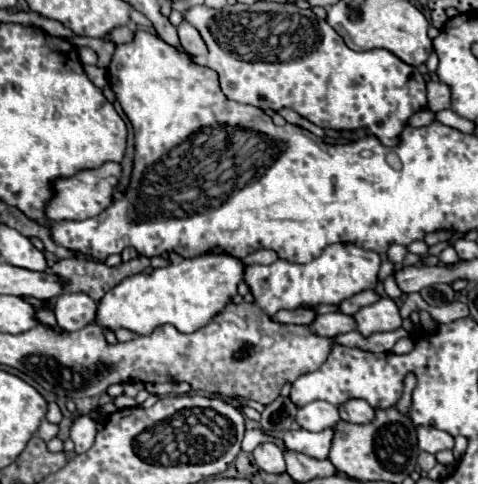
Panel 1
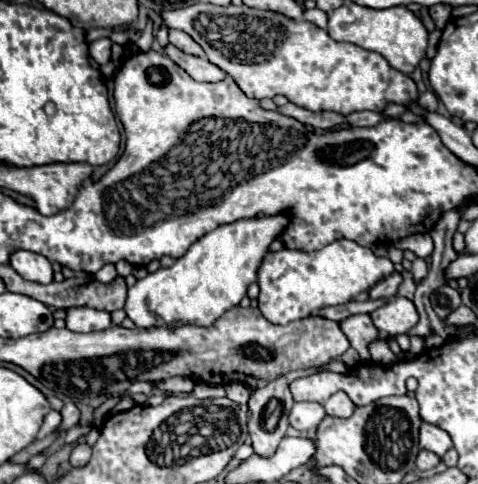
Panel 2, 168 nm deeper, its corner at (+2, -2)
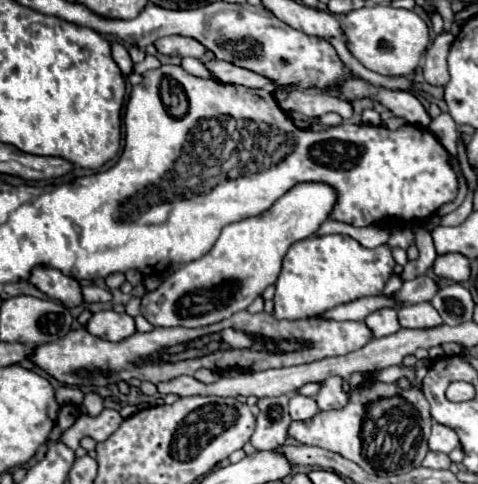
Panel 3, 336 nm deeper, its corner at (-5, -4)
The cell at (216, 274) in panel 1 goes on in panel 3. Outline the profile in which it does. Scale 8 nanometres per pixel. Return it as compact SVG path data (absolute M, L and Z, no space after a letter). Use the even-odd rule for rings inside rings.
M301 182L285 192L265 214L241 222L227 224L217 238L213 250L173 272L155 292L143 296L141 314L153 326L185 326L199 328L231 318L263 294L269 284L275 284L281 272L281 262L291 244L313 236L319 226L331 216L337 202L333 186L323 182Z

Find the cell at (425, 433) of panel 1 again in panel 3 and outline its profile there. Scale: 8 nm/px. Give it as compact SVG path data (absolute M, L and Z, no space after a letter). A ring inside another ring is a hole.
M433 422L433 430L429 436L429 448L433 452L445 452L449 454L453 448L459 446L459 436L453 428L447 428L439 422Z

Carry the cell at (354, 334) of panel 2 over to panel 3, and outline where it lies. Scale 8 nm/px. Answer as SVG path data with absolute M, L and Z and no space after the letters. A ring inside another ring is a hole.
M377 310L375 314L367 316L365 324L371 328L375 338L389 336L389 334L393 334L393 332L397 332L401 328L395 310Z

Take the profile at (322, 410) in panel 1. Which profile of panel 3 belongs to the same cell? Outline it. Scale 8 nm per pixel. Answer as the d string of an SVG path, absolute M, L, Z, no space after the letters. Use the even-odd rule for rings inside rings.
M291 394L289 398L289 414L293 420L307 420L313 418L319 412L319 406L315 406L315 400L303 394Z

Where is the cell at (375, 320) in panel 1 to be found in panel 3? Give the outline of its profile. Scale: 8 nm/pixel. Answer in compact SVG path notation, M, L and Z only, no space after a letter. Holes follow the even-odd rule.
M419 302L411 306L403 306L399 314L399 324L403 328L435 328L443 324L439 312L431 306L431 302Z

